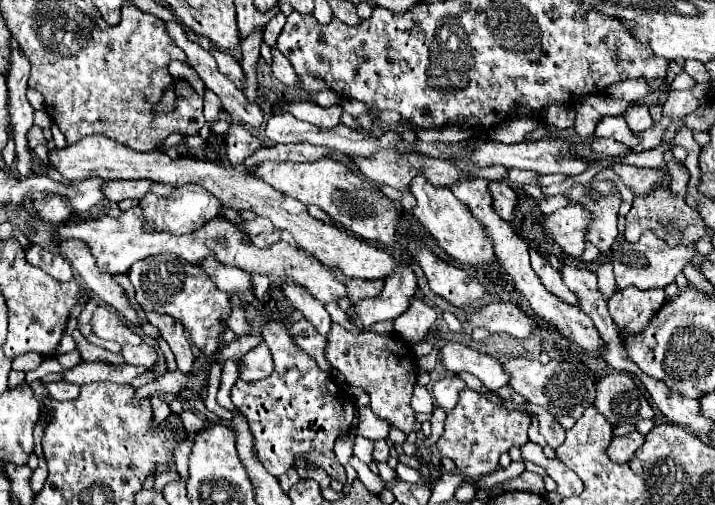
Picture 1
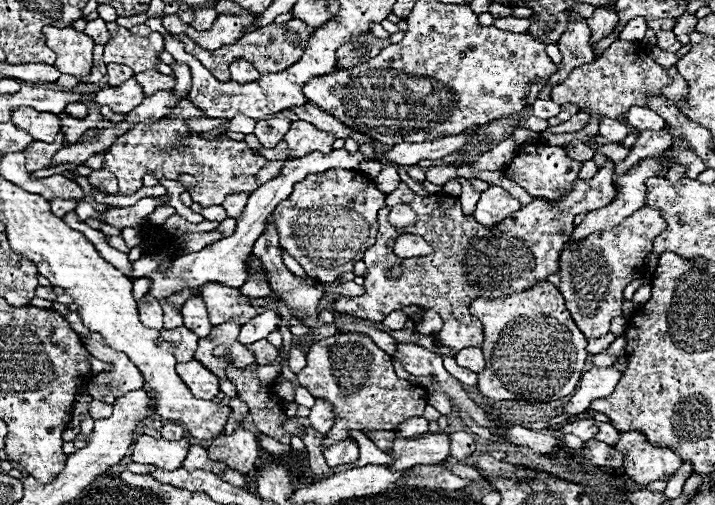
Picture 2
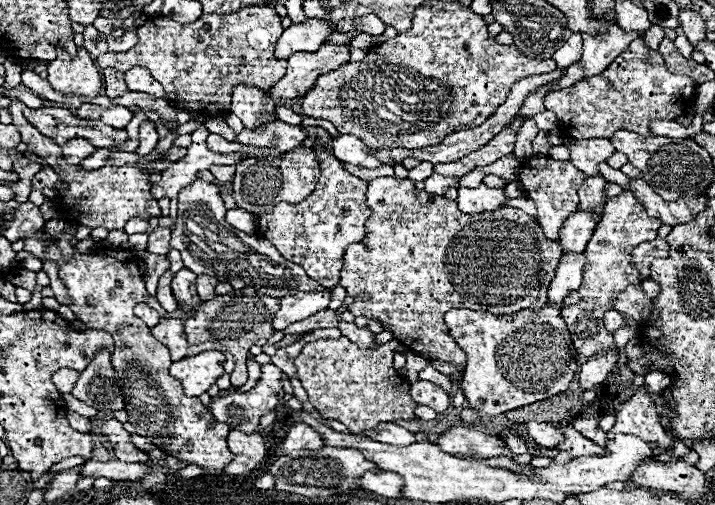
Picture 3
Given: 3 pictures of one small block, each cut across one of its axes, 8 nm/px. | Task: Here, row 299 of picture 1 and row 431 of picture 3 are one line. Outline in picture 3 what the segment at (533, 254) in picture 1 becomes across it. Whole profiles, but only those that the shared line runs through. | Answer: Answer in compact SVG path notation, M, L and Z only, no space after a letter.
M552 424L552 426L556 426L564 434L564 442L560 442L560 446L556 446L556 450L566 450L574 458L580 456L580 454L606 454L602 446L598 446L598 444L590 442L588 438L584 438L570 424Z

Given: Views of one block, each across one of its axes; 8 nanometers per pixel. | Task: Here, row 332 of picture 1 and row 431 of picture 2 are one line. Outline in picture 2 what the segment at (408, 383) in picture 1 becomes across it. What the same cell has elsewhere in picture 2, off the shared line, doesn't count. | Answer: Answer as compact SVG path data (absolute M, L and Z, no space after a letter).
M336 334L336 336L324 338L308 348L306 360L308 360L308 364L296 374L298 384L304 386L314 398L330 400L334 406L334 414L336 414L336 424L322 440L322 450L326 450L328 446L332 446L336 442L348 440L350 432L354 432L354 430L364 432L366 436L370 432L378 432L378 430L396 430L398 424L402 424L404 420L422 416L422 412L428 404L428 392L420 386L414 386L408 380L398 378L394 372L394 366L392 366L392 358L384 350L380 350L372 342L372 338L366 334Z

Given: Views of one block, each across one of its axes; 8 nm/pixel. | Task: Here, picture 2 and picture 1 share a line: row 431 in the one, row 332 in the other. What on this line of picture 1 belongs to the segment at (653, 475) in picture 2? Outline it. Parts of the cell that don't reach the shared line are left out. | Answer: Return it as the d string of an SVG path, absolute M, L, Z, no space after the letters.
M628 286L628 290L618 290L608 300L608 310L618 328L628 330L630 334L646 328L648 320L660 310L666 302L664 290L636 290L636 286Z

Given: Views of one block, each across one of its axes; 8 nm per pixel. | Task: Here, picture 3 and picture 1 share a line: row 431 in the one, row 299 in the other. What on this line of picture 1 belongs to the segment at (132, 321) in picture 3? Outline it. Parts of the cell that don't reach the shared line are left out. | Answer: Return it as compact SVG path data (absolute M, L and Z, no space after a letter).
M158 254L144 258L128 270L128 278L136 290L136 300L146 312L160 312L176 318L190 338L190 342L208 358L218 354L220 336L224 332L224 322L232 312L228 294L220 292L214 282L204 274L202 268L176 258L174 254Z

